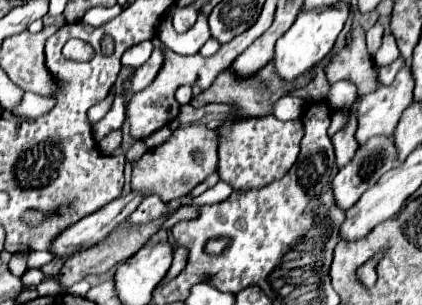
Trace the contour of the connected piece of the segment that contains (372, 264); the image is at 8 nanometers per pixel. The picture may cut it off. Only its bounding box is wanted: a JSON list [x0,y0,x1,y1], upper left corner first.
[356,249,386,287]

